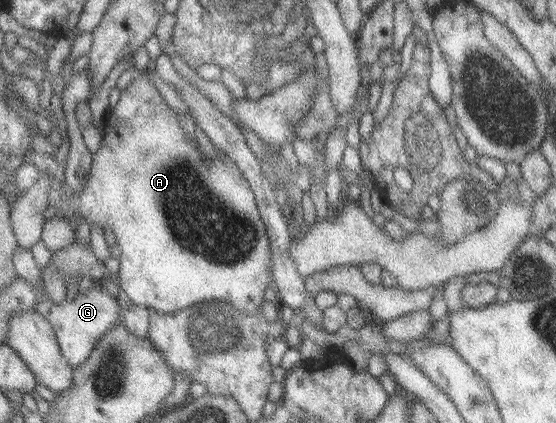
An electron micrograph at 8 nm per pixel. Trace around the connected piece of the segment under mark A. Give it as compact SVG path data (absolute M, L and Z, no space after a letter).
M141 75L119 92L116 105L113 108L108 108L106 112L102 129L103 137L95 154L91 155L89 177L86 179L83 190L69 192L70 197L68 197L68 201L65 203L60 197L61 189L57 187L56 181L53 178L54 183L48 193L48 202L49 206L55 208L55 216L66 219L81 217L89 226L96 224L96 226L100 226L102 231L104 228L110 228L112 236L114 236L114 244L118 246L121 254L119 256L117 274L119 276L118 287L124 291L130 302L136 306L143 306L160 314L172 314L177 310L188 308L200 302L217 300L218 302L231 304L238 312L249 312L249 314L261 312L264 289L272 284L270 282L272 267L271 248L265 228L259 217L257 206L255 205L253 192L250 190L246 179L236 170L236 166L228 160L229 158L222 151L218 150L214 160L202 160L200 154L198 154L196 142L192 138L188 138L188 135L178 123L175 112L166 105L152 82Z

